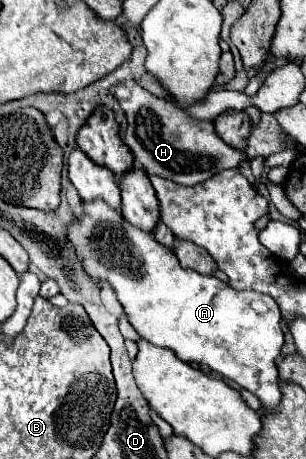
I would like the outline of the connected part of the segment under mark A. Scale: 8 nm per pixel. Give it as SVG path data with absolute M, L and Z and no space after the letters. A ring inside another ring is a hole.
M82 201L82 211L84 213L68 225L70 243L74 245L78 259L82 259L86 275L92 277L98 287L108 283L114 289L130 325L138 331L138 335L152 345L172 349L176 357L186 363L206 365L222 377L236 381L242 389L254 393L262 401L264 409L274 411L282 397L276 369L276 357L280 355L284 343L278 303L270 295L258 291L236 291L216 277L206 277L180 267L174 249L158 243L152 233L130 225L120 211L110 209L106 201Z

